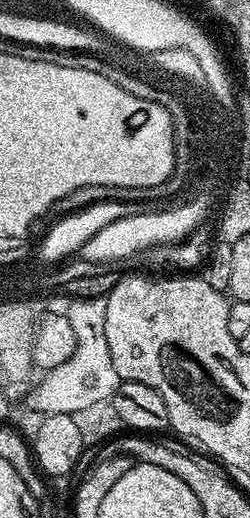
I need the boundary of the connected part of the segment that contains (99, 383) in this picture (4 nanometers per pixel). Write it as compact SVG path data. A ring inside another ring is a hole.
M106 298L72 299L68 312L70 325L76 330L76 352L62 365L47 372L44 379L28 392L27 405L44 415L75 415L76 411L103 399L111 400L122 380L110 359L106 341Z

